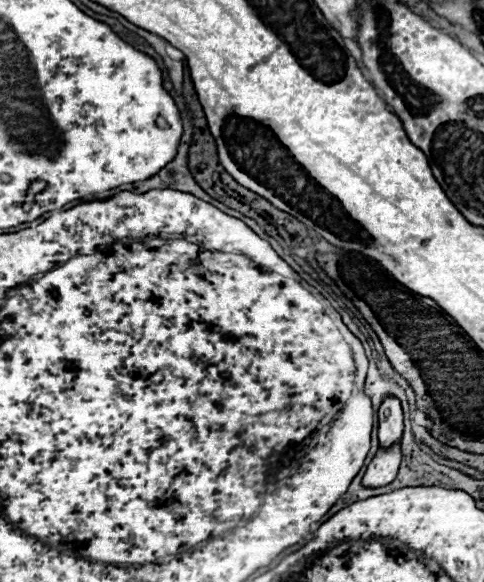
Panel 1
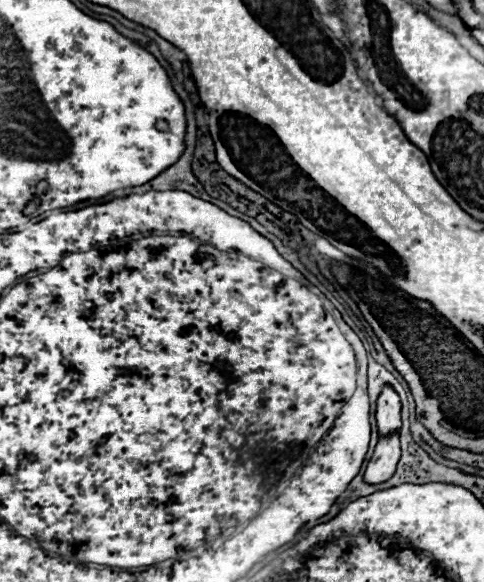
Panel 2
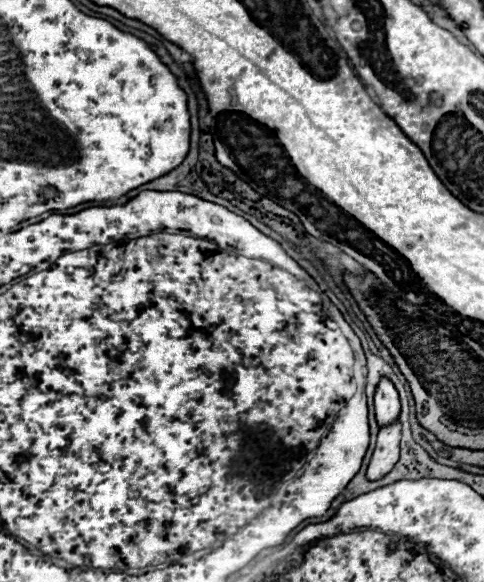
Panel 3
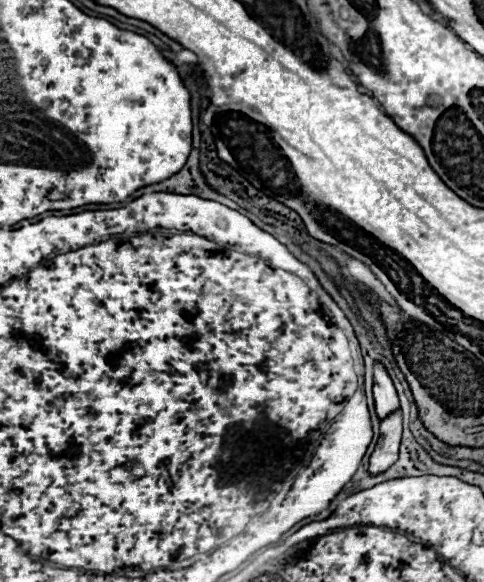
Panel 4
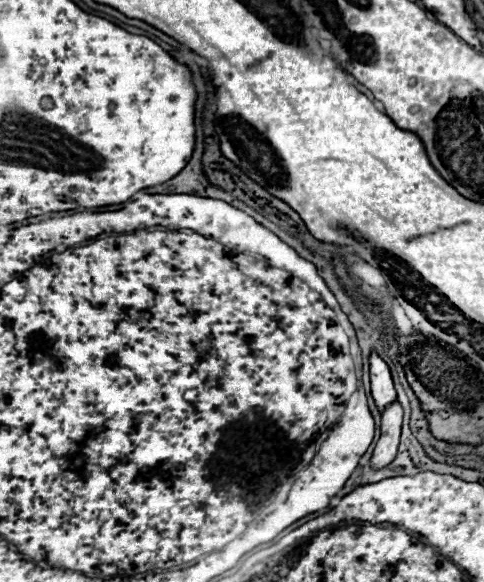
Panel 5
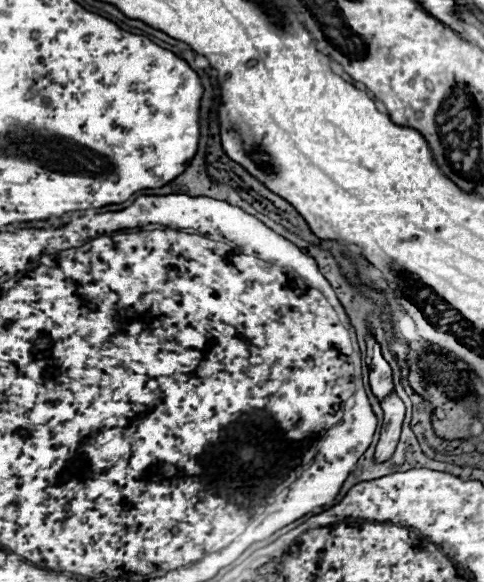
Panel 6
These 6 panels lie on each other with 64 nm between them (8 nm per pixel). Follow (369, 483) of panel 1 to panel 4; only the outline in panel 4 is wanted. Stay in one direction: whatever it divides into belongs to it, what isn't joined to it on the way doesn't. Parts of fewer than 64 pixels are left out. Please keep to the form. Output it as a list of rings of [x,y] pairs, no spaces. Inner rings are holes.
[[[396,410],[392,416],[382,420],[380,424],[380,438],[376,442],[376,448],[370,456],[370,474],[382,474],[398,460],[398,446],[402,436],[402,414]]]

